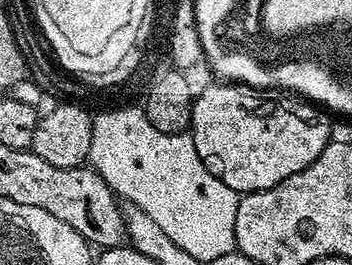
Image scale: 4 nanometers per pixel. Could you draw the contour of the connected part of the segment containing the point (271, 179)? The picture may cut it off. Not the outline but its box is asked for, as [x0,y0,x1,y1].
[189,84,332,195]

